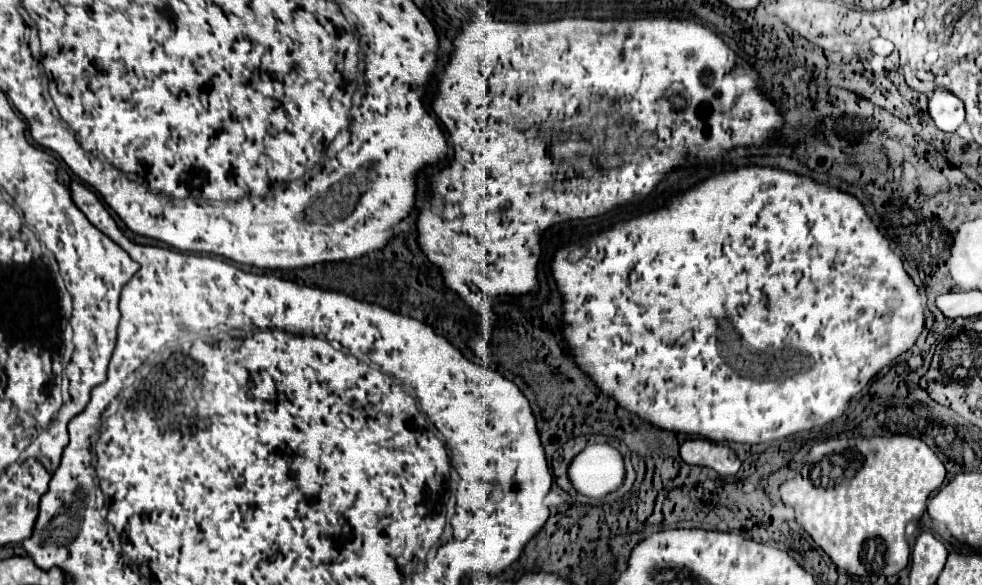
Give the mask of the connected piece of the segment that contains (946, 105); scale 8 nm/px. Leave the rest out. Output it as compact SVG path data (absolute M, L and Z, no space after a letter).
M937 86L929 98L929 116L943 132L957 132L965 122L963 102L947 88Z

